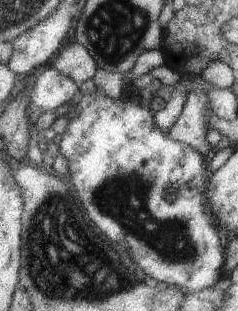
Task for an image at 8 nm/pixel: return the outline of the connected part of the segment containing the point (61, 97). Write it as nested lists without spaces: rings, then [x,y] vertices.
[[[56,67],[48,68],[36,79],[31,89],[32,104],[39,106],[42,112],[58,108],[62,104],[70,103],[79,88],[73,78],[62,74]]]

